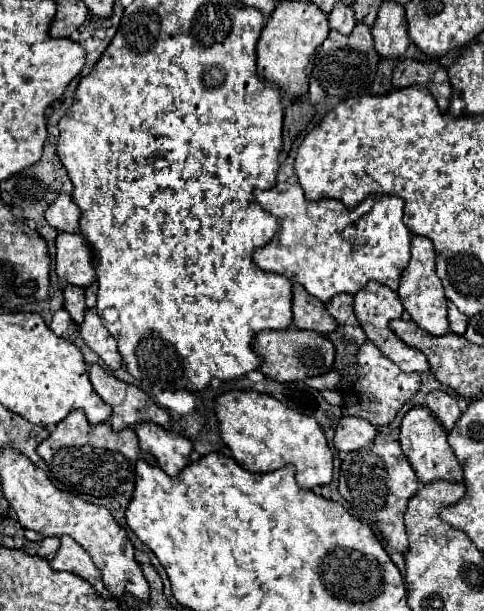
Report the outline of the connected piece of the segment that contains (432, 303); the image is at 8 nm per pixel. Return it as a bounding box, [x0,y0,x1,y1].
[398,236,450,336]

